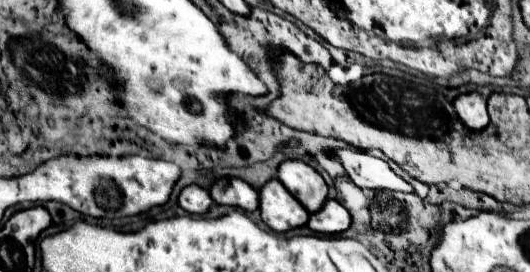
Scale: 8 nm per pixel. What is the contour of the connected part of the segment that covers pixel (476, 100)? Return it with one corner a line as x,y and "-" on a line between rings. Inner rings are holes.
477,92
459,96
455,102
455,112
459,114
461,122
471,128
471,130
483,130
489,124
489,114
487,114
487,104
485,98
481,98

